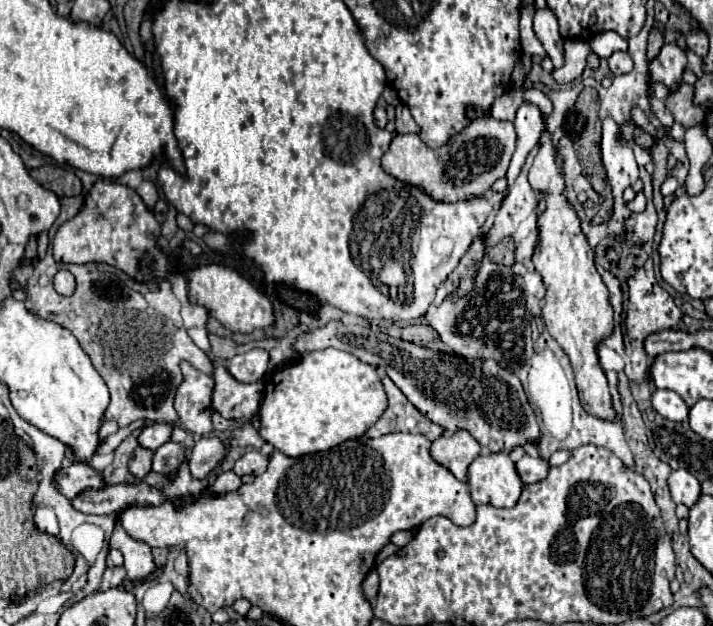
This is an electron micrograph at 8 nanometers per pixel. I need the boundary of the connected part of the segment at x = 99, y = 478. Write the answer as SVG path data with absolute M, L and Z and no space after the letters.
M77 462L69 468L63 468L57 476L55 476L55 484L59 488L61 494L65 494L69 500L73 500L73 496L79 496L85 490L97 490L97 488L105 488L105 480L103 474L89 468L83 462Z

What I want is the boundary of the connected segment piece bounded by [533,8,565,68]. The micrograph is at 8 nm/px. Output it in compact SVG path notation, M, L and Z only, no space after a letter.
M549 8L537 10L537 14L533 18L533 30L535 30L539 42L543 44L547 56L553 60L553 66L561 68L563 60L565 60L563 38L561 38L559 28L557 28L557 18L553 16L553 12Z

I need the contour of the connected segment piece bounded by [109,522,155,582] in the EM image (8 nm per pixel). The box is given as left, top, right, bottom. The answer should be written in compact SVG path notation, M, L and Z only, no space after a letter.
M119 522L115 526L115 530L113 530L113 536L111 536L109 544L111 542L113 542L113 548L121 550L121 554L125 556L123 568L127 570L127 578L131 582L139 582L139 580L147 578L155 570L155 564L153 564L153 558L151 558L151 546L141 542L141 540L133 540L121 528Z

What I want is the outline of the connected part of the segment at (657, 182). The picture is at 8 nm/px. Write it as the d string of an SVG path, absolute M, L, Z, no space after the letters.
M655 142L651 146L651 158L653 158L653 164L655 164L655 172L653 172L653 204L657 210L663 208L663 196L661 196L661 184L663 180L667 178L667 162L668 162L669 150L663 142Z

